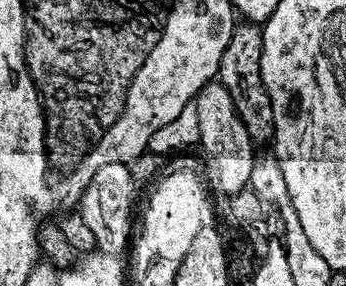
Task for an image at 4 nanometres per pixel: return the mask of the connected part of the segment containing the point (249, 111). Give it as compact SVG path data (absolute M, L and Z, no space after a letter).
M247 20L233 25L230 44L226 44L226 52L222 52L220 69L218 71L218 81L230 92L230 100L234 100L234 108L246 124L246 132L252 137L253 143L260 142L271 143L276 137L276 125L274 124L274 108L270 104L270 96L266 92L266 84L262 80L262 40L264 39L263 29L259 25L253 24Z

